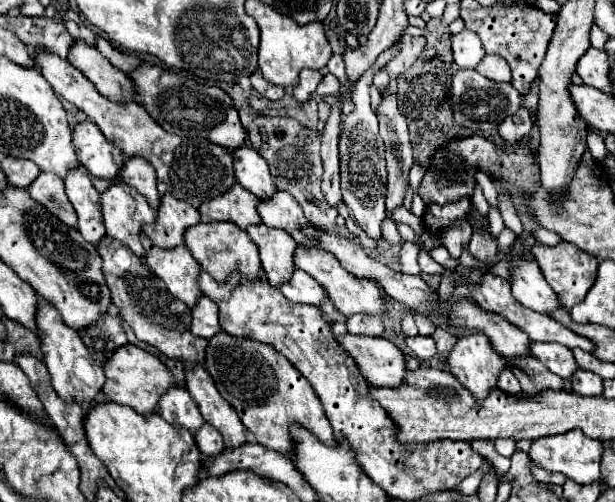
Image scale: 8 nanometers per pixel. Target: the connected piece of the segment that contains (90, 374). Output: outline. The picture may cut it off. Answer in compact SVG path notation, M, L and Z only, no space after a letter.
M38 297L36 305L36 335L40 337L40 351L44 353L44 365L50 373L52 387L60 393L64 401L78 401L90 407L94 403L96 393L104 385L104 371L100 365L96 365L96 361L92 361L84 341L80 339L80 333L68 327L62 321L60 313L44 297Z

